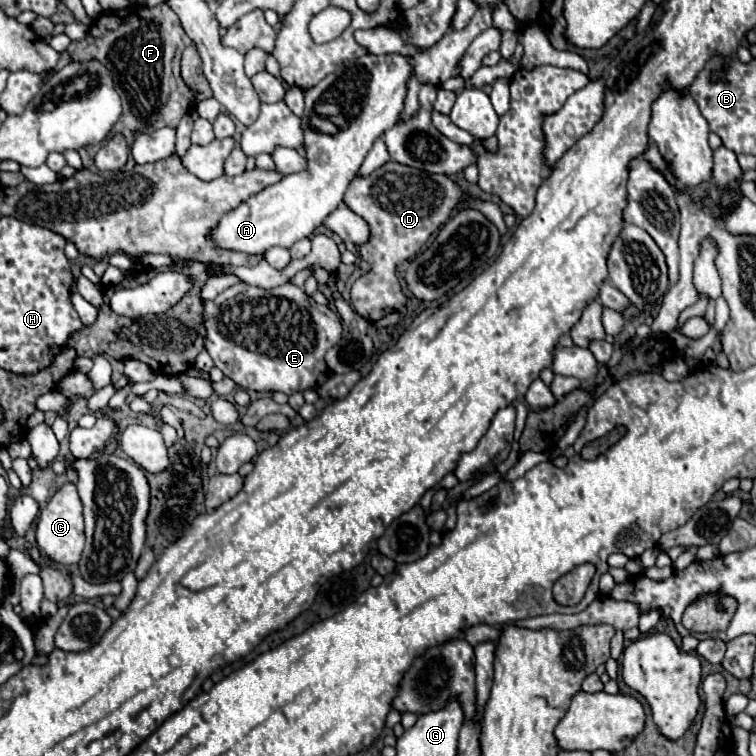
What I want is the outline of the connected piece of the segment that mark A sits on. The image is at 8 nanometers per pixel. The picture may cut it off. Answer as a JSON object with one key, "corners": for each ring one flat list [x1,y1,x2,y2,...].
{"corners":[[364,55,352,63,342,63,320,85,304,91,306,109,302,127,306,131,308,169,284,175,278,183,224,213,208,233,214,245,218,249,264,255,274,245,290,249,298,239,312,235,342,203,346,187,356,177,376,137,396,125,398,113,404,107,410,73,412,65,402,55]]}

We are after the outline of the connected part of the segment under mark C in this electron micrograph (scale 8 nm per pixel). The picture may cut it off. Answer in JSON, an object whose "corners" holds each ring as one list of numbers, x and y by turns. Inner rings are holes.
{"corners":[[72,483,62,485,60,491,56,491,56,495,40,511,36,541,38,541,38,549,60,565,76,565,80,561,84,549,84,519,82,519,82,503]]}

